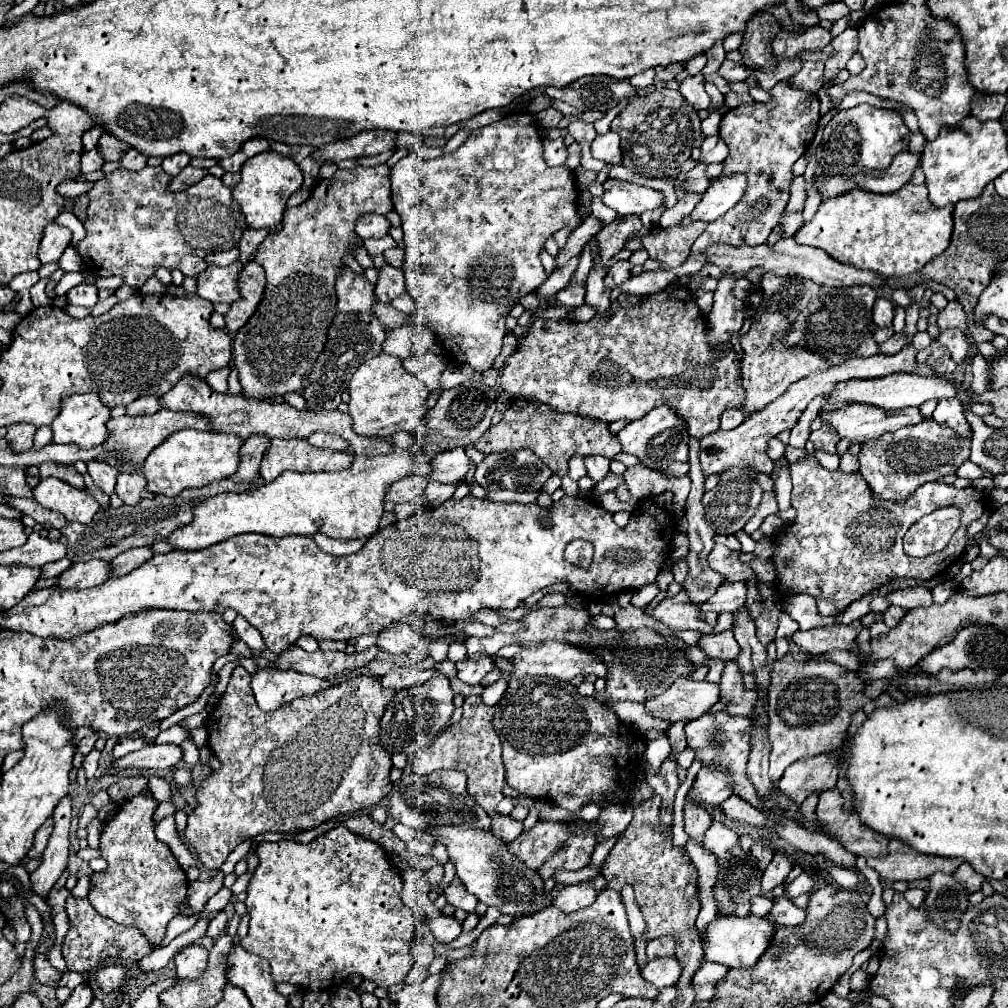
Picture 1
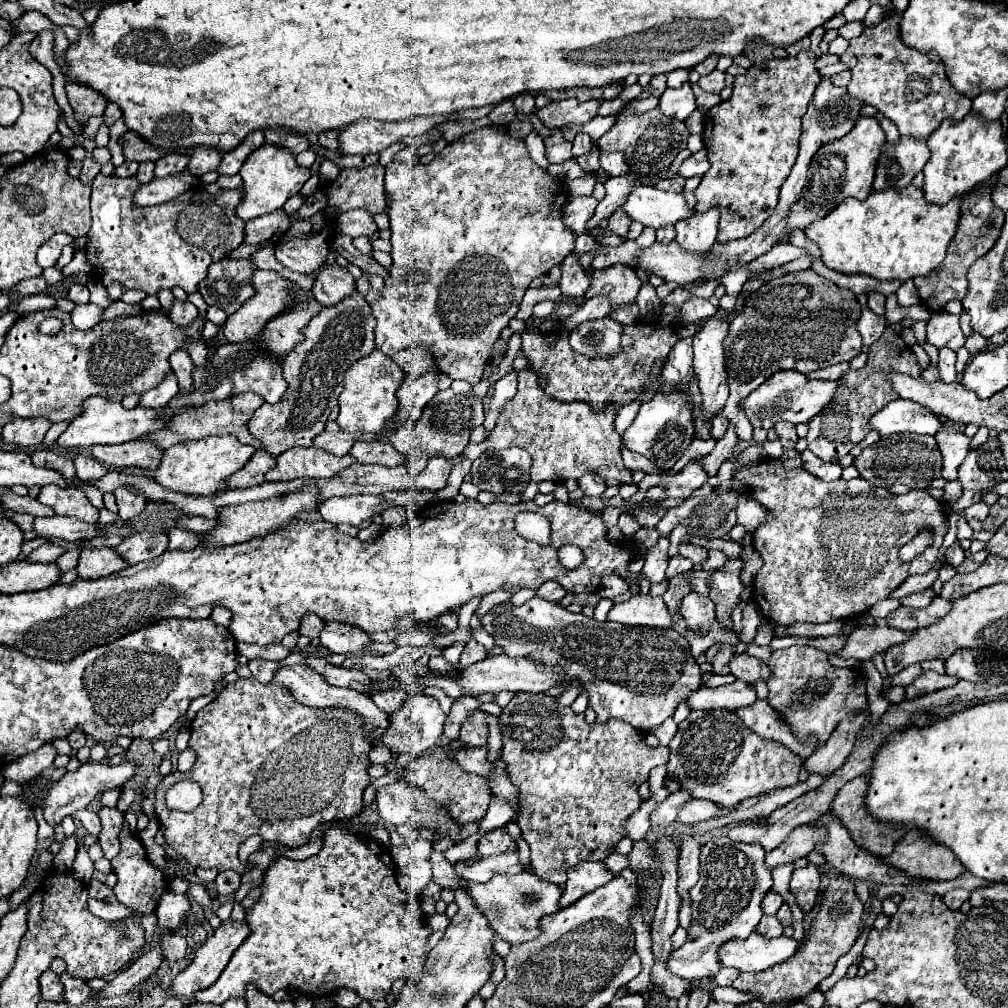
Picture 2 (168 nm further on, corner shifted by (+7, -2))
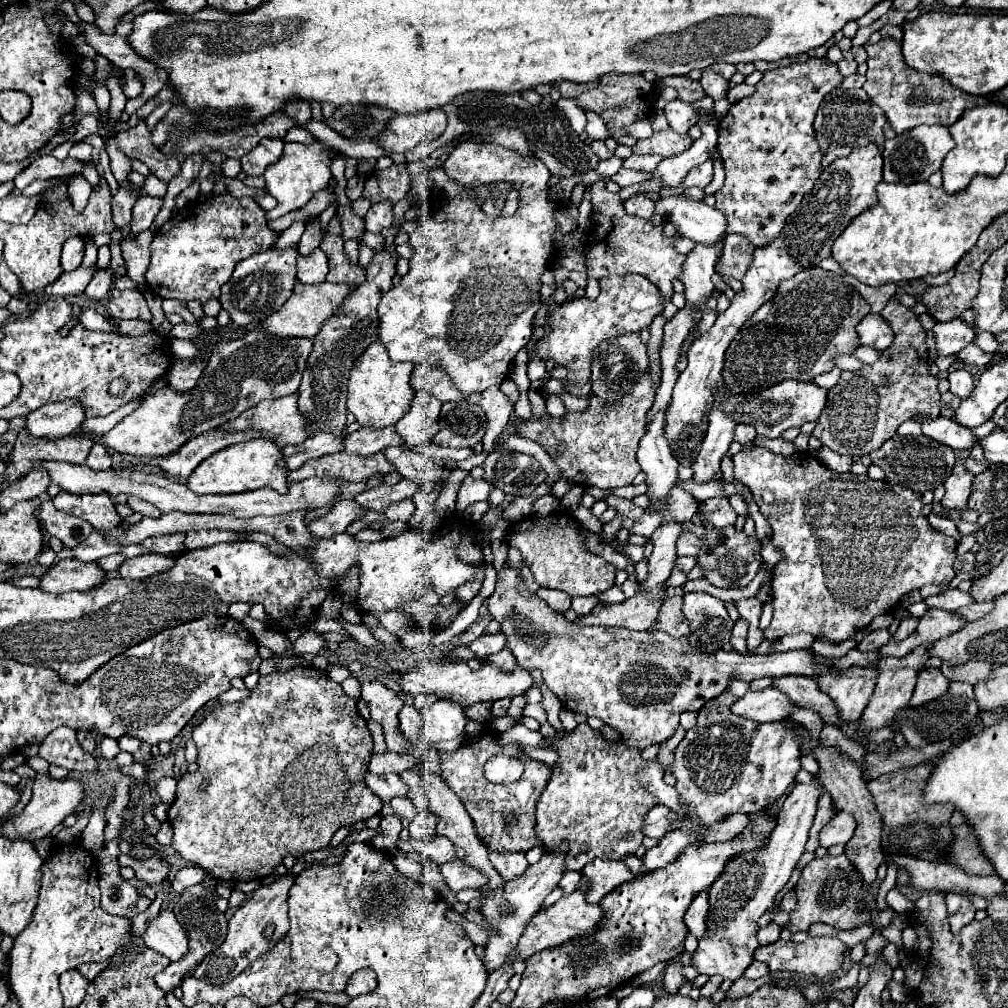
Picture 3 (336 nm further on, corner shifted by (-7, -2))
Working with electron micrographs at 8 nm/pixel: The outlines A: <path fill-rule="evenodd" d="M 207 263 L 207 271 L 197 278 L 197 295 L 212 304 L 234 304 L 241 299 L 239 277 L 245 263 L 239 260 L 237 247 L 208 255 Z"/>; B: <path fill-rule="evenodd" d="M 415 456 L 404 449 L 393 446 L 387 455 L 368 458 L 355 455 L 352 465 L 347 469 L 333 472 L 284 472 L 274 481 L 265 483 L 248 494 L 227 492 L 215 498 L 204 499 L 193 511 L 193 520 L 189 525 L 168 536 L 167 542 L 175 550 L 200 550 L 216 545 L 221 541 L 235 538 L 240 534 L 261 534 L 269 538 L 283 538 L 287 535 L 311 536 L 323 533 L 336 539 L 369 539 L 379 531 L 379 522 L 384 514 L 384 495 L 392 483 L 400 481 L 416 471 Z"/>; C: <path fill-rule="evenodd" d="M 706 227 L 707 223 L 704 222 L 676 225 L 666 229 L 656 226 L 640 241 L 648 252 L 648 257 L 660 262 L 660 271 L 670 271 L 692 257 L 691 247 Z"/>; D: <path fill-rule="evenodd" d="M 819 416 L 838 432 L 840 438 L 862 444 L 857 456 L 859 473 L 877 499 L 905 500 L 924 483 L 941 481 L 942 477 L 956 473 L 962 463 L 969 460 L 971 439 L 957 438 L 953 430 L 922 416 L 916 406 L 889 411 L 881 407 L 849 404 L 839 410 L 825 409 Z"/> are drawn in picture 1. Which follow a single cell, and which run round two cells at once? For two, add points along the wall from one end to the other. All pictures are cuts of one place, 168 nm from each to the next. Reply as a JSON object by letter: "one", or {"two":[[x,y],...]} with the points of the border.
{"A":{"two":[[238,260],[236,259],[225,266],[209,265]]},"B":"one","C":"one","D":{"two":[[926,419],[915,424],[901,426],[896,430],[881,434],[875,439],[861,443]]}}

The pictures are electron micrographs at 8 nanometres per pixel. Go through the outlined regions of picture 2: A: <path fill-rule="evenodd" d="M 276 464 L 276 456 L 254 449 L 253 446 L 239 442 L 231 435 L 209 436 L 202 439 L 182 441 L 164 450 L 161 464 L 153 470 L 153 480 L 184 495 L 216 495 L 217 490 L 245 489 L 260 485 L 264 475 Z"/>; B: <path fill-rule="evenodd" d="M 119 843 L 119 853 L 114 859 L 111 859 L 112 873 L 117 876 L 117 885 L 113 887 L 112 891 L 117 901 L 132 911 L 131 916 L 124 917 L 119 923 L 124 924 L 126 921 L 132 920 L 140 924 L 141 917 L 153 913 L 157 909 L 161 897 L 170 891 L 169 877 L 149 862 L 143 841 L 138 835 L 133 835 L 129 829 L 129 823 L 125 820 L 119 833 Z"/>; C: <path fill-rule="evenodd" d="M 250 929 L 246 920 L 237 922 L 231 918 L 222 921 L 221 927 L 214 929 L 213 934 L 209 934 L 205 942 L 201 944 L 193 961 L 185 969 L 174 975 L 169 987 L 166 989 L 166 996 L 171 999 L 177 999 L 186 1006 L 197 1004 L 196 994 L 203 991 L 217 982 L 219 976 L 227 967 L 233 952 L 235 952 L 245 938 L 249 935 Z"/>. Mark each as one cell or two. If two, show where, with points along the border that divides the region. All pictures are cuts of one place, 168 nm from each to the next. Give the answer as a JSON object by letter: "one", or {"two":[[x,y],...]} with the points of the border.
{"A":{"two":[[257,449],[246,463],[226,481],[227,488]]},"B":"one","C":"one"}

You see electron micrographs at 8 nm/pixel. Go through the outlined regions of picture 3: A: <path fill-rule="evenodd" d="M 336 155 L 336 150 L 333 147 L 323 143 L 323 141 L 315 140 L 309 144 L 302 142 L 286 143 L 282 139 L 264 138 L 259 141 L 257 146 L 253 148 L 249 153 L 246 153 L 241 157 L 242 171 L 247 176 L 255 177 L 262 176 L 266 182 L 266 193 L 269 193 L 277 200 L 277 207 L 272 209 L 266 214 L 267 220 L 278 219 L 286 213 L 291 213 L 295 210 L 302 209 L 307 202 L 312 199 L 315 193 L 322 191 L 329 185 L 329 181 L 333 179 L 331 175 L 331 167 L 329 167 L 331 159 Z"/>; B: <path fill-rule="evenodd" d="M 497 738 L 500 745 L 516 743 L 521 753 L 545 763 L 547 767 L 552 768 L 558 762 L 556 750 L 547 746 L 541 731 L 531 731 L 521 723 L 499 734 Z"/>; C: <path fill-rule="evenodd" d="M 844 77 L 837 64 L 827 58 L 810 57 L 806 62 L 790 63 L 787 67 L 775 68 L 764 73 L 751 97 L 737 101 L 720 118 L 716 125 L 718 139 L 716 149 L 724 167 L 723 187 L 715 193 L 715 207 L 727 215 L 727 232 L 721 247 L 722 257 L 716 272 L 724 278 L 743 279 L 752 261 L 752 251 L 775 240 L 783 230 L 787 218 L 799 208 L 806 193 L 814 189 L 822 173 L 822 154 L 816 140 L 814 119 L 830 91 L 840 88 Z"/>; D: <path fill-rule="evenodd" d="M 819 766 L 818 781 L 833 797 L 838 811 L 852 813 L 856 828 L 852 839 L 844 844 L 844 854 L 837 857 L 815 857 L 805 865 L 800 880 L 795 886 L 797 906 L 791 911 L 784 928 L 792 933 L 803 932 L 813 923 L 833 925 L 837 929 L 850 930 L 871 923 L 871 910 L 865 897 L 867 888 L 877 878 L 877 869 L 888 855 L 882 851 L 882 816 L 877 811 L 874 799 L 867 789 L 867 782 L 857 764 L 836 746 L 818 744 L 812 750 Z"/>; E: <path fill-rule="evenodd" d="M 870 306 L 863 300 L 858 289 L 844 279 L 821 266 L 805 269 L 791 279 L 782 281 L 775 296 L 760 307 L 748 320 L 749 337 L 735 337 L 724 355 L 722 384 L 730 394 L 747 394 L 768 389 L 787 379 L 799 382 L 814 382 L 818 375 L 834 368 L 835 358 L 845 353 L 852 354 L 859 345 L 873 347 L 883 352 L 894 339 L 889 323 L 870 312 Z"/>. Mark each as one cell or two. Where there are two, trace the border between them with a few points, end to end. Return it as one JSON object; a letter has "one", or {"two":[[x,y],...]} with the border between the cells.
{"A":{"two":[[286,143],[283,146],[279,159],[271,164],[264,171],[263,175]]},"B":{"two":[[517,744],[519,742],[522,745],[533,747],[547,747]]},"C":{"two":[[728,234],[740,234],[748,242],[756,246]]},"D":{"two":[[843,854],[859,873],[863,886],[866,889]]},"E":{"two":[[869,311],[855,328],[860,344]]}}

